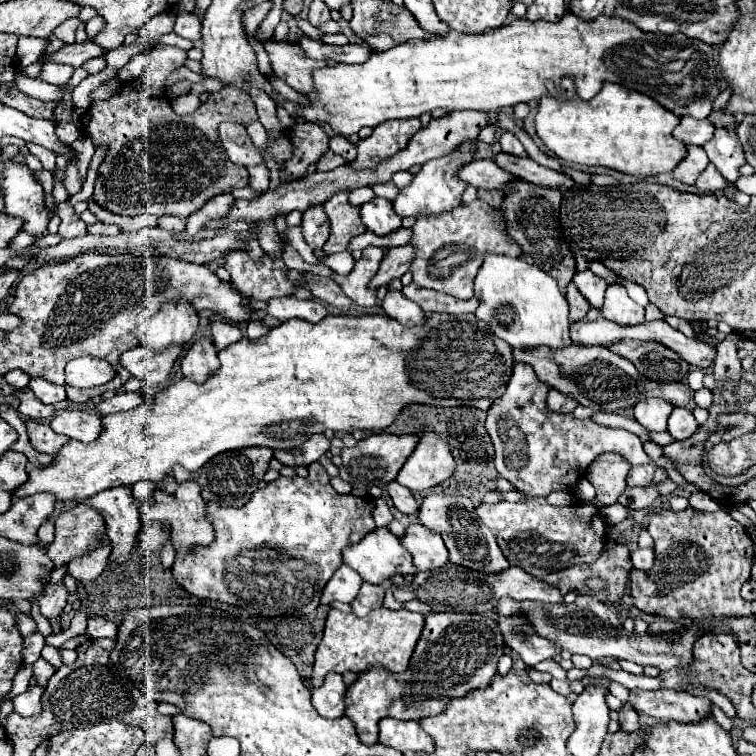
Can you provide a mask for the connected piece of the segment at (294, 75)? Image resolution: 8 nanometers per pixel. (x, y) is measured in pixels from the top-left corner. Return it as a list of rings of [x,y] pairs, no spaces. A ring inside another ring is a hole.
[[[267,39],[263,45],[265,45],[265,51],[269,55],[271,69],[279,79],[283,79],[289,87],[293,87],[299,93],[309,95],[315,91],[311,73],[317,67],[325,67],[323,61],[309,59],[303,53],[303,49],[291,41]]]

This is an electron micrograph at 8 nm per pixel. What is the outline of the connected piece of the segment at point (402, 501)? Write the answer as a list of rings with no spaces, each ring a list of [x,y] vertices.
[[[393,481],[393,483],[389,483],[387,491],[389,491],[389,497],[391,497],[393,505],[395,505],[401,513],[407,513],[407,515],[417,513],[417,503],[415,503],[415,499],[413,499],[413,493],[411,493],[407,487],[401,487],[397,481]]]

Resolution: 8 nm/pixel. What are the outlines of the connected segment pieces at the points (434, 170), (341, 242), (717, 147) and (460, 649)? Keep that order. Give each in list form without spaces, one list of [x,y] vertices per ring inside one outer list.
[[[467,139],[463,141],[451,155],[441,157],[441,159],[433,159],[429,163],[423,165],[423,169],[415,175],[413,183],[405,189],[401,189],[401,193],[397,195],[397,199],[393,201],[393,209],[397,215],[405,217],[405,215],[413,215],[413,217],[423,217],[423,215],[439,215],[441,211],[451,211],[453,207],[457,207],[461,203],[461,195],[467,189],[465,181],[461,181],[457,177],[457,171],[461,167],[465,167],[467,163],[473,161],[473,153],[477,149],[477,139]]]
[[[337,191],[325,203],[325,213],[331,219],[331,235],[323,247],[325,255],[345,251],[349,241],[367,229],[360,217],[360,207],[349,203],[349,191]]]
[[[715,129],[715,137],[703,145],[709,161],[717,167],[717,171],[729,179],[731,183],[739,177],[739,167],[745,165],[745,155],[741,141],[735,131],[729,129]]]
[[[429,613],[425,615],[425,627],[421,631],[419,643],[411,655],[409,667],[405,673],[389,673],[385,669],[371,669],[361,673],[359,679],[347,689],[345,695],[345,715],[353,721],[361,743],[375,745],[379,737],[379,719],[423,719],[429,715],[437,715],[449,699],[461,697],[473,689],[487,687],[497,673],[497,661],[503,655],[503,635],[495,623],[495,619],[477,615],[477,613]]]

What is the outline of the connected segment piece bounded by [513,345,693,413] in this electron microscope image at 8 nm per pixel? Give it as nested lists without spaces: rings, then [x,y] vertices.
[[[571,345],[565,347],[565,351],[549,351],[547,347],[541,347],[537,351],[529,351],[529,355],[517,355],[517,351],[513,351],[513,357],[517,363],[529,363],[535,371],[537,377],[545,383],[549,383],[553,389],[575,397],[581,405],[591,407],[593,411],[605,411],[605,413],[617,413],[617,411],[625,411],[631,409],[637,401],[647,399],[647,397],[659,397],[665,399],[667,403],[671,403],[673,407],[687,407],[689,401],[693,399],[693,389],[687,383],[657,383],[651,381],[647,377],[643,377],[635,365],[615,353],[611,353],[607,347],[579,347],[579,345]]]

